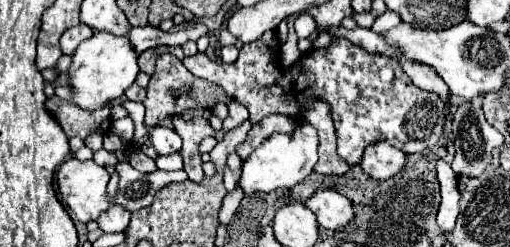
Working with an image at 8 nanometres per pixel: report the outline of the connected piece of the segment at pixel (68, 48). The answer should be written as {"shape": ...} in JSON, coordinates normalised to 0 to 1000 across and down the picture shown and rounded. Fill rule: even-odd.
{"shape":[[[155,97],[155,105],[147,105],[147,113],[131,113],[131,121],[124,130],[124,146],[120,146],[120,170],[116,170],[120,211],[124,211],[124,219],[143,219],[143,211],[151,202],[151,186],[155,186],[163,162],[171,162],[175,146],[178,146],[178,121],[171,121],[167,97]]]}

